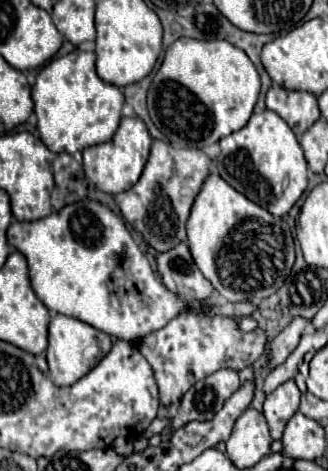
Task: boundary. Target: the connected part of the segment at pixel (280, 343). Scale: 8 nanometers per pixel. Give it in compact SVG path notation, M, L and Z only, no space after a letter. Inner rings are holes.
M293 318L291 324L269 342L269 358L267 358L269 368L277 368L279 364L283 364L287 356L297 348L305 324L307 324L305 318Z

